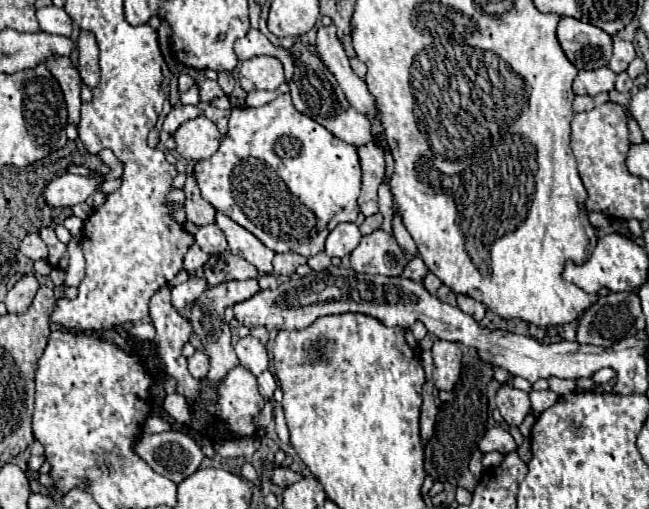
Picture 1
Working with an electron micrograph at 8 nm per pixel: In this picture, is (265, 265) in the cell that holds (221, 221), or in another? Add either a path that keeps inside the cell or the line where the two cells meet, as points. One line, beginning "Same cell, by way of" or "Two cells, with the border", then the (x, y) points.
Same cell, by way of (249, 238)

